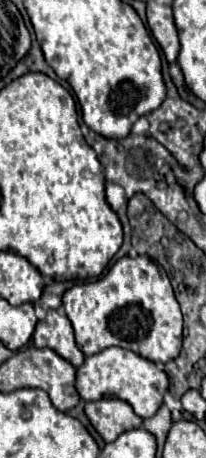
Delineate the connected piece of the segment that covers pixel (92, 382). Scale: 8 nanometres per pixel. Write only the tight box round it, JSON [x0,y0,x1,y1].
[76,346,170,418]

